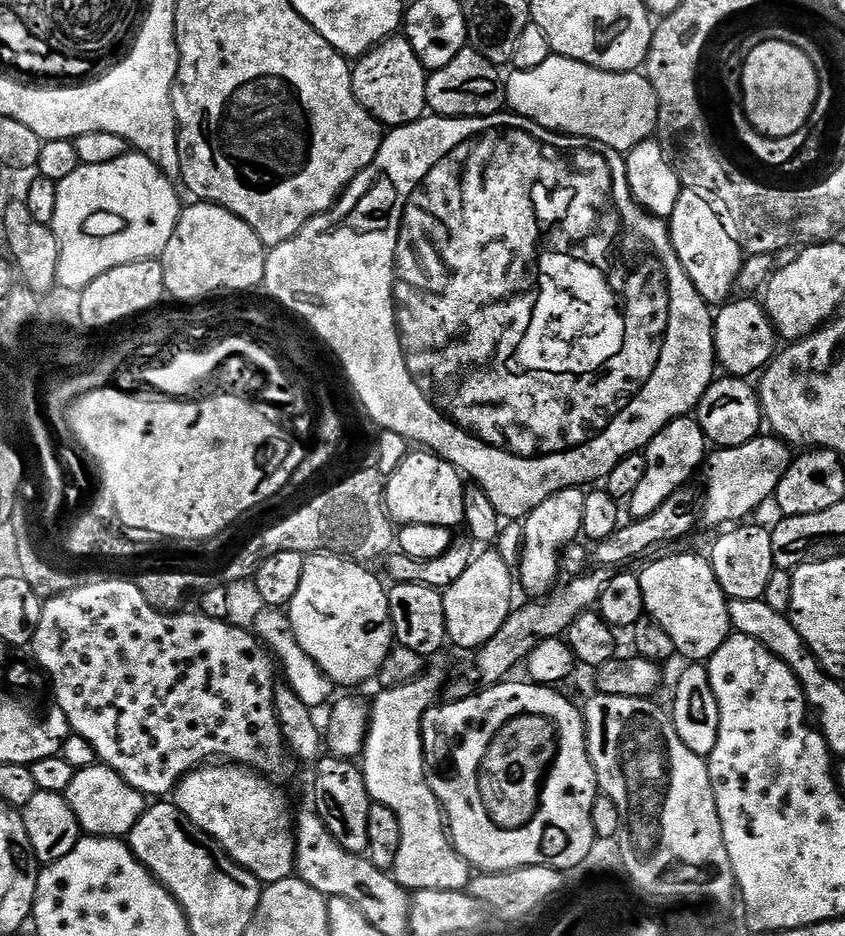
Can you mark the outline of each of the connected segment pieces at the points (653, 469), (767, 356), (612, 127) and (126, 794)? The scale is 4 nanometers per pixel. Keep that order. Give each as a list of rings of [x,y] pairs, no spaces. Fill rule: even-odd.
[[[691,415],[678,418],[674,422],[670,422],[661,432],[648,443],[642,455],[644,458],[644,473],[642,480],[638,482],[638,486],[634,490],[634,494],[629,496],[626,501],[628,507],[635,519],[641,520],[650,514],[654,514],[654,510],[658,510],[658,506],[662,506],[668,500],[673,499],[677,495],[676,491],[691,478],[696,472],[696,467],[703,465],[706,460],[706,441],[704,432],[700,428],[700,424]]]
[[[735,300],[725,303],[714,316],[712,329],[714,330],[716,362],[723,371],[724,368],[728,371],[725,373],[729,377],[748,378],[751,377],[751,372],[759,373],[768,367],[768,363],[778,351],[778,337],[776,329],[772,327],[771,318],[764,311],[763,303]]]
[[[552,54],[546,62],[532,70],[522,70],[521,72],[512,70],[509,71],[509,73],[507,73],[506,83],[504,85],[504,95],[506,97],[507,107],[515,112],[516,115],[526,118],[530,122],[534,122],[538,126],[542,126],[551,132],[563,132],[566,136],[590,138],[594,142],[602,142],[602,146],[610,146],[615,152],[627,154],[631,148],[638,146],[644,140],[653,139],[654,133],[657,131],[660,122],[660,119],[658,118],[658,98],[654,94],[654,86],[650,86],[647,75],[641,74],[639,71],[607,72],[606,70],[598,70],[594,66],[586,66],[582,62],[571,60],[565,56]]]
[[[101,762],[77,770],[66,795],[70,810],[74,810],[74,818],[78,818],[84,836],[126,838],[134,830],[138,818],[142,818],[146,807],[145,795]]]

